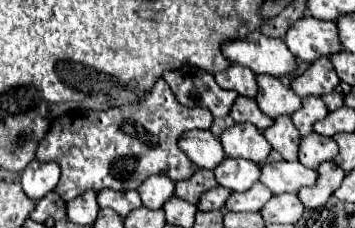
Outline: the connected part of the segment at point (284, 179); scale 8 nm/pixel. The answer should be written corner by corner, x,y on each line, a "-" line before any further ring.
281,160
273,164
263,164
261,182
273,194
283,194
283,192
295,194
303,186
313,186
313,182
317,182
317,170
311,170
297,160
295,162

